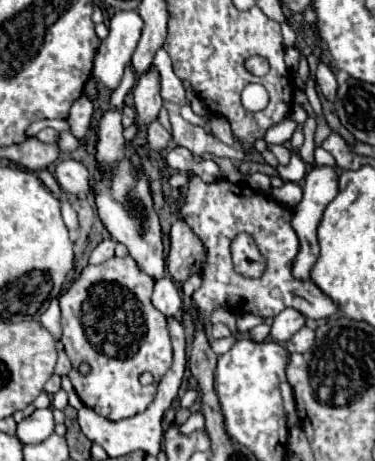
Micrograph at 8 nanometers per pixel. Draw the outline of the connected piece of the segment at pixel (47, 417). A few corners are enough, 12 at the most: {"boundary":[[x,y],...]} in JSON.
{"boundary":[[49,408],[35,410],[17,424],[23,444],[39,444],[53,434]]}

